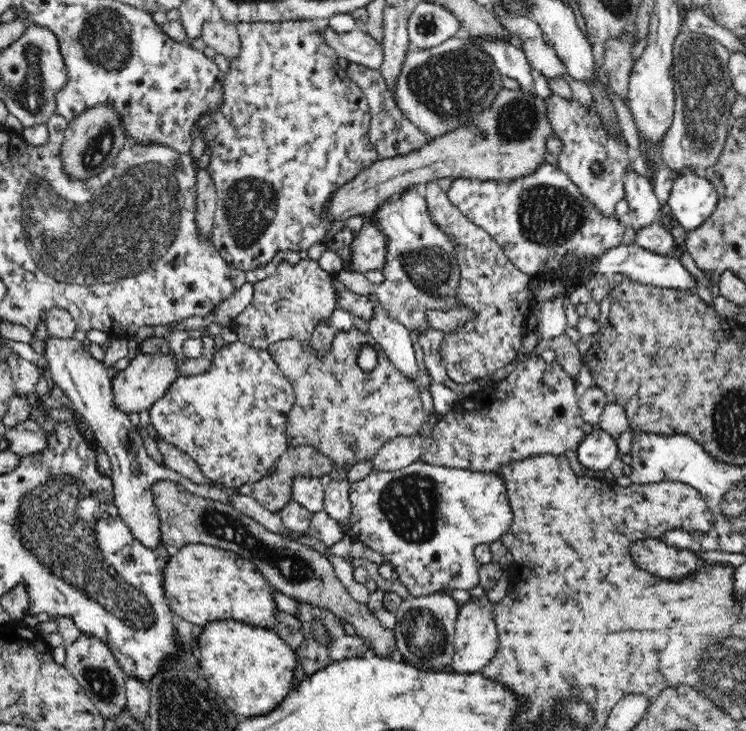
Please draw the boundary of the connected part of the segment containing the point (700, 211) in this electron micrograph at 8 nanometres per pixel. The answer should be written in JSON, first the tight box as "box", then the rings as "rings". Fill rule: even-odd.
{"box":[668,174,719,231],"rings":[[[682,174],[676,180],[668,205],[672,211],[675,224],[681,224],[687,231],[698,228],[715,210],[719,194],[714,183],[704,178],[701,174]]]}

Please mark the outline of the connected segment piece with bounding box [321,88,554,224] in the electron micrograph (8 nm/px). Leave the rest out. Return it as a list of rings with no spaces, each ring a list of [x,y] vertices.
[[[500,90],[496,96],[492,108],[484,110],[480,116],[476,116],[476,122],[468,128],[458,128],[454,132],[448,132],[440,138],[434,138],[422,148],[416,149],[410,154],[388,157],[376,160],[370,166],[364,167],[352,180],[340,186],[338,190],[325,202],[321,216],[325,222],[333,224],[338,220],[345,221],[356,215],[368,215],[373,213],[386,199],[397,196],[405,188],[417,185],[422,187],[425,182],[436,181],[444,176],[470,177],[480,180],[519,179],[534,172],[540,166],[544,158],[544,141],[548,135],[554,134],[547,121],[545,111],[545,99],[539,95],[530,96],[529,92],[521,90]]]

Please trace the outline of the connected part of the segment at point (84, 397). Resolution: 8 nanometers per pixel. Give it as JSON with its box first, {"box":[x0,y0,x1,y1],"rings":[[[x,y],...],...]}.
{"box":[45,338,228,548],"rings":[[[46,338],[45,357],[49,362],[50,376],[56,388],[61,388],[83,422],[92,430],[96,442],[108,454],[111,462],[110,479],[113,484],[113,501],[119,515],[124,519],[132,537],[144,548],[162,548],[163,535],[160,517],[157,513],[152,486],[157,480],[168,479],[182,484],[186,491],[199,497],[228,503],[227,492],[210,484],[196,484],[186,476],[156,462],[147,452],[138,429],[132,425],[130,417],[118,410],[112,403],[111,378],[103,360],[93,358],[85,351],[83,342],[76,339]]]}

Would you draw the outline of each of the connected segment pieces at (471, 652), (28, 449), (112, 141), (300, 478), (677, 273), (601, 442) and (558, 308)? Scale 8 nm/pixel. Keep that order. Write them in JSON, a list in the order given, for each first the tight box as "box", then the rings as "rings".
[{"box":[452,595,499,674],"rings":[[[488,595],[472,598],[459,603],[459,611],[455,622],[454,656],[452,671],[460,674],[478,673],[488,664],[499,647],[499,634],[496,628],[494,605]]]},{"box":[4,418,48,458],"rings":[[[33,418],[16,424],[14,428],[8,428],[4,438],[6,437],[10,442],[7,449],[19,454],[22,458],[26,455],[44,452],[48,448],[48,436]]]},{"box":[62,103,131,179],"rings":[[[98,103],[96,106],[91,106],[68,123],[62,144],[64,171],[82,179],[101,174],[114,164],[116,156],[131,142],[128,131],[124,131],[124,119],[112,103]]]},{"box":[291,474,325,513],"rings":[[[304,474],[294,475],[291,484],[293,500],[311,513],[322,511],[325,482],[323,478],[309,477]]]},{"box":[579,243,699,295],"rings":[[[635,243],[633,245],[620,244],[619,248],[610,250],[604,257],[591,263],[586,269],[579,269],[579,272],[584,270],[609,277],[614,274],[621,274],[624,278],[641,284],[672,288],[684,293],[694,293],[694,295],[697,295],[699,287],[698,278],[686,269],[677,255],[660,257],[656,253],[638,247]]]},{"box":[573,429,621,472],"rings":[[[600,429],[585,434],[573,455],[585,470],[595,472],[609,469],[614,459],[621,454],[618,452],[617,441]]]},{"box":[534,299,567,340],"rings":[[[558,299],[539,303],[534,312],[536,315],[534,333],[539,340],[548,340],[566,333],[567,323],[563,301]]]}]

